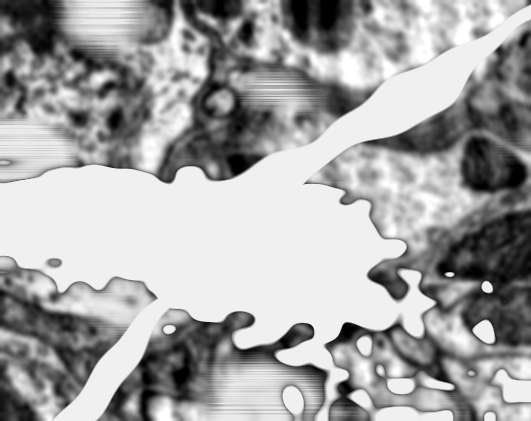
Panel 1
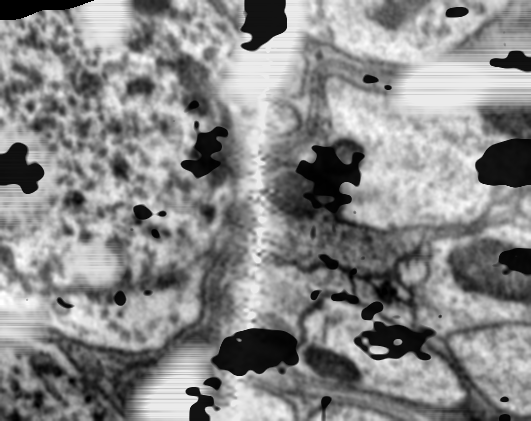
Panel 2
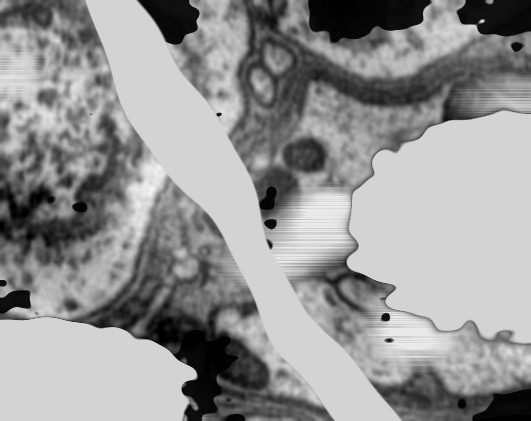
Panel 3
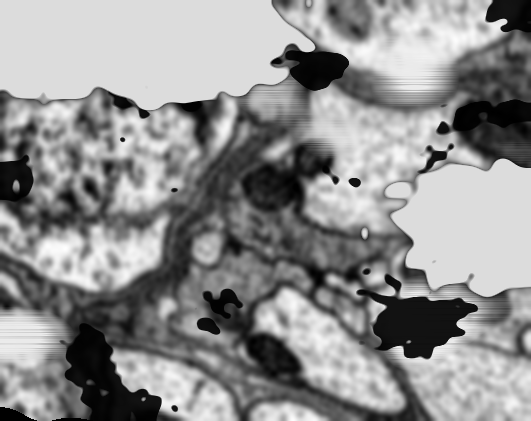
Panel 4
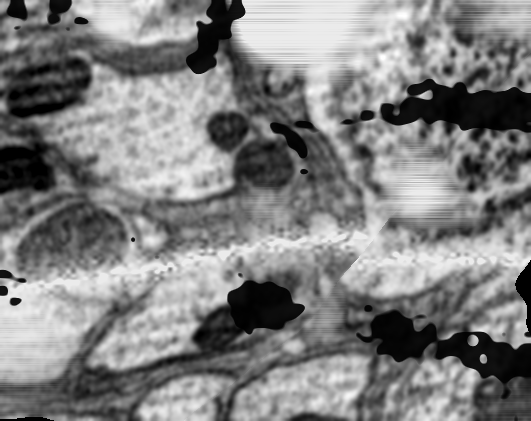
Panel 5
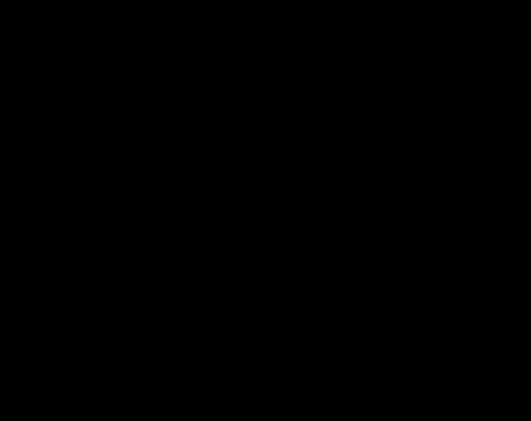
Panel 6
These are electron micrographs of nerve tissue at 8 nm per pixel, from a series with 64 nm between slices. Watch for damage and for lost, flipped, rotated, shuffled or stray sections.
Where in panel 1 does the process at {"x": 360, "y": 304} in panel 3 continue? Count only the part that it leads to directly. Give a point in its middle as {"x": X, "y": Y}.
{"x": 417, "y": 349}

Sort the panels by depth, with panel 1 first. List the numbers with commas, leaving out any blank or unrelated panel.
1, 3, 5, 4, 2

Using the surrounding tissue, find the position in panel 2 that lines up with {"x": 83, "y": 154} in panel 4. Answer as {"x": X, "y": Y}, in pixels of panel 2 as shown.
{"x": 101, "y": 213}

